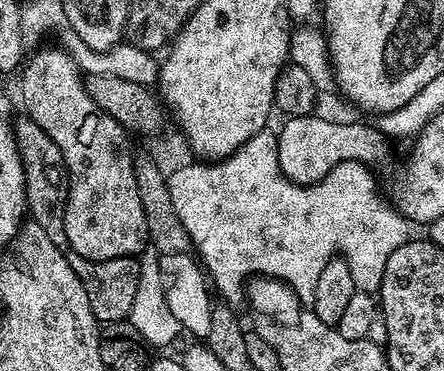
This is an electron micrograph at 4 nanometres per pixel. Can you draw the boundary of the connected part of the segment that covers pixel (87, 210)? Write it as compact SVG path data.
M37 51L33 56L31 55L28 56L27 62L19 71L19 76L21 75L21 103L25 106L24 114L28 118L33 119L35 125L39 125L39 129L43 129L43 133L47 133L47 137L51 137L51 141L55 141L55 145L59 145L59 153L65 162L67 194L63 204L63 212L65 211L65 239L69 242L70 247L68 247L68 250L78 259L92 259L95 263L102 263L108 259L128 259L130 257L140 256L140 251L144 247L147 247L149 230L147 229L147 221L145 220L143 201L139 201L139 185L135 177L135 154L133 155L133 147L129 144L129 139L131 140L130 132L121 127L119 121L115 121L115 117L103 113L103 109L99 109L99 105L95 105L95 101L91 101L91 97L85 92L83 71L77 68L76 61L67 52Z

